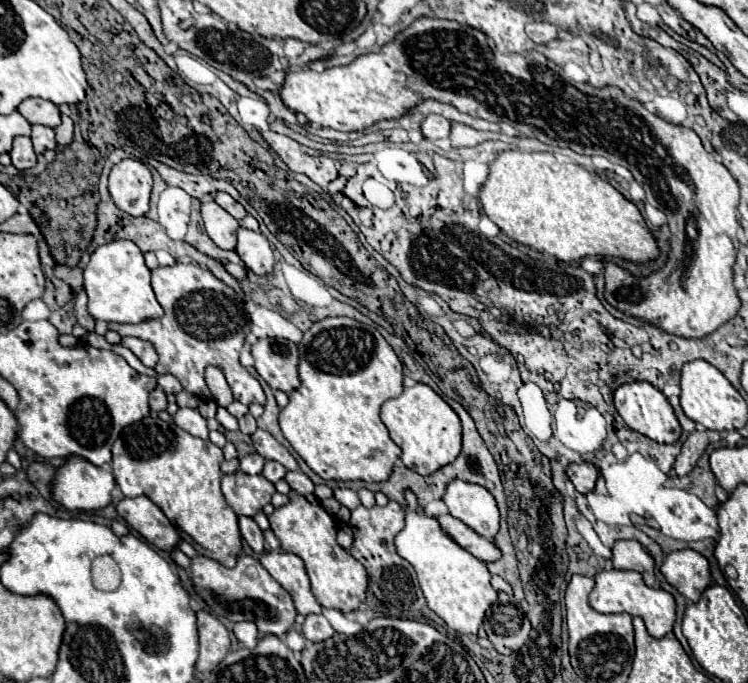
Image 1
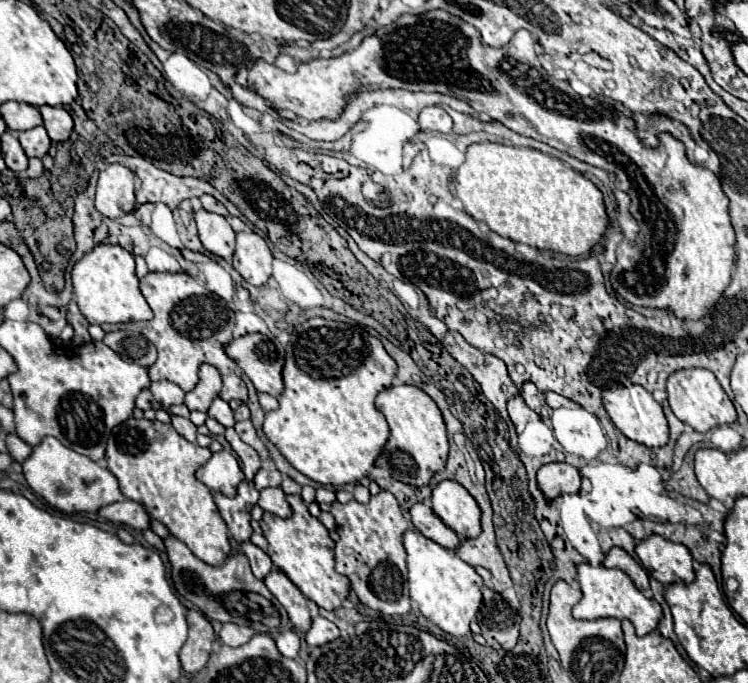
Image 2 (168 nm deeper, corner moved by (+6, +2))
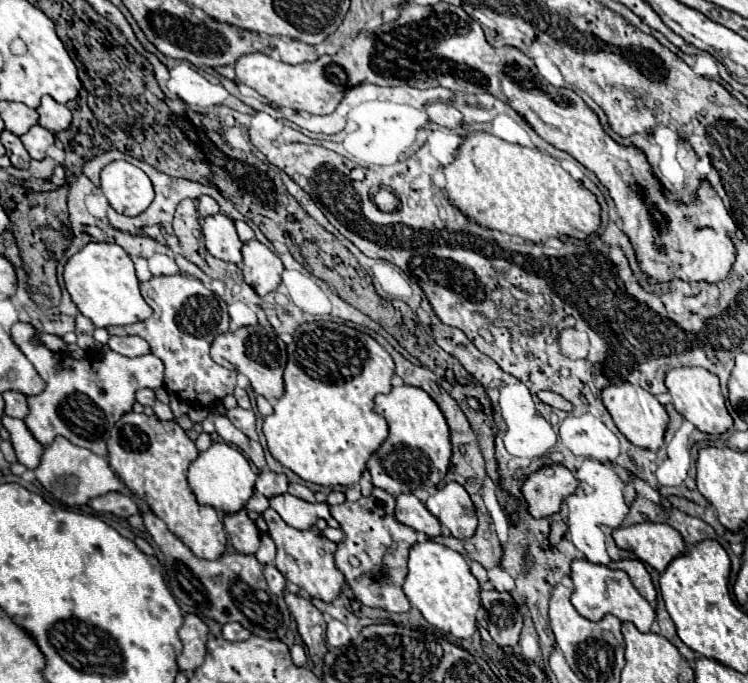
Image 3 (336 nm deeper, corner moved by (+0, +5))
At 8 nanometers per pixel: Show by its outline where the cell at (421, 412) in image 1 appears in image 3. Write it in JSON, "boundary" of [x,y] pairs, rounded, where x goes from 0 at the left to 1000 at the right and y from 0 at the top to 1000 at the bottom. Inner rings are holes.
{"boundary":[[[539,562],[525,568],[520,577],[501,580],[501,603],[517,615],[520,638],[491,676],[499,709],[525,726],[584,712],[600,685],[603,647],[600,624],[582,586],[568,571]]]}

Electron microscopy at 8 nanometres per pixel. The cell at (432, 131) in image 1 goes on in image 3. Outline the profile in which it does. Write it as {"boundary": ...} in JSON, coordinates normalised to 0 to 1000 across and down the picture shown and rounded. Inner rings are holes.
{"boundary":[[[579,149],[568,161],[576,179],[595,184],[595,187],[611,187],[619,179],[619,167],[600,149]]]}

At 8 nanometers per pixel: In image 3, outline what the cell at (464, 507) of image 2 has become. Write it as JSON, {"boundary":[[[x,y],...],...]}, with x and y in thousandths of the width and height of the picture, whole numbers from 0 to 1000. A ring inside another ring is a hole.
{"boundary":[[[600,706],[587,714],[568,735],[571,747],[595,770],[606,788],[624,791],[638,776],[635,741],[622,720],[622,714],[611,706]]]}

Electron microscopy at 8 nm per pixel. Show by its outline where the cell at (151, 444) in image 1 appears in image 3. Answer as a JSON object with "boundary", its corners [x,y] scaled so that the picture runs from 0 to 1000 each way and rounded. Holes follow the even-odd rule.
{"boundary":[[[170,603],[159,612],[143,644],[143,676],[162,706],[266,817],[290,820],[303,799],[298,761],[282,741],[266,741],[250,712],[250,685],[263,671],[261,650],[234,618],[215,618],[210,609]]]}

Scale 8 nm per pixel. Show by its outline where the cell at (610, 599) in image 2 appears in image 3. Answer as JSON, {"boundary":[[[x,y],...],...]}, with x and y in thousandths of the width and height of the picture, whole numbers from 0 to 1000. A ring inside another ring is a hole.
{"boundary":[[[766,820],[763,823],[763,849],[766,849],[766,873],[763,873],[763,884],[769,887],[769,893],[790,908],[798,911],[811,899],[825,902],[830,911],[844,911],[852,917],[854,925],[868,925],[873,908],[876,908],[876,893],[873,887],[849,864],[849,858],[844,855],[841,843],[830,835],[817,835],[811,829],[803,826],[793,826],[785,820]]]}

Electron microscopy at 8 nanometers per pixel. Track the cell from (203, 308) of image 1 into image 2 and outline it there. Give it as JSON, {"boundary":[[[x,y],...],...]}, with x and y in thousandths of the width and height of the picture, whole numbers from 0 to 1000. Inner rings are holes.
{"boundary":[[[197,400],[189,406],[189,429],[197,435],[199,449],[205,452],[207,464],[202,470],[189,473],[138,473],[135,482],[140,488],[159,485],[159,482],[175,482],[194,490],[202,502],[207,502],[213,514],[213,526],[199,537],[199,552],[205,558],[231,558],[237,561],[247,575],[255,572],[263,561],[263,543],[269,531],[282,531],[293,540],[298,552],[298,570],[295,581],[301,587],[320,584],[330,587],[330,564],[317,546],[314,529],[303,520],[303,502],[311,496],[314,482],[314,458],[309,455],[306,444],[298,441],[293,432],[282,429],[271,414],[258,408],[250,400]]]}

